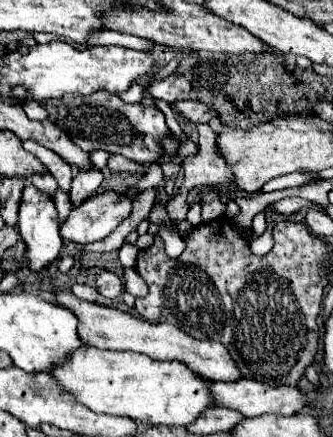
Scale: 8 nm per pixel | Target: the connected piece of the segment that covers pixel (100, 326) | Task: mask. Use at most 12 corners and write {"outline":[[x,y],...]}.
{"outline":[[57,291],[99,349],[185,361],[213,381],[243,375],[219,341]]}

